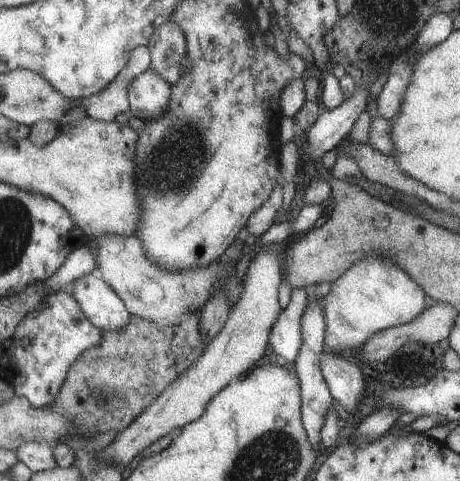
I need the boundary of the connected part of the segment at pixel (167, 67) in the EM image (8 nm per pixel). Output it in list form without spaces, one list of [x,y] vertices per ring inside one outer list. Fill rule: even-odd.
[[[168,21],[154,30],[147,47],[151,52],[149,67],[156,70],[170,86],[174,86],[180,80],[180,62],[186,54],[185,31]]]

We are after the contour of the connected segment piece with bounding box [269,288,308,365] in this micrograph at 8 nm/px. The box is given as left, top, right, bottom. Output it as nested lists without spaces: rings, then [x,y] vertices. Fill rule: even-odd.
[[[294,288],[291,293],[292,300],[274,322],[269,336],[272,350],[287,365],[293,364],[297,354],[300,354],[300,348],[302,348],[300,318],[308,305],[308,295],[304,288]]]

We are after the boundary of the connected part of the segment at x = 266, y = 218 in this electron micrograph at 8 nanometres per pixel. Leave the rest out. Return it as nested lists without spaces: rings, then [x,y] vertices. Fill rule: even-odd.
[[[275,184],[270,198],[250,215],[244,234],[260,237],[276,222],[282,206],[282,194],[284,194],[282,186]]]

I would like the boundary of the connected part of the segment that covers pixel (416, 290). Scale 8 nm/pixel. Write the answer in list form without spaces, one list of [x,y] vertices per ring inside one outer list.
[[[379,251],[374,256],[364,258],[346,270],[342,278],[335,280],[330,292],[322,297],[320,306],[326,318],[326,351],[350,357],[374,333],[416,320],[418,314],[424,312],[424,291],[400,266],[382,258]]]

